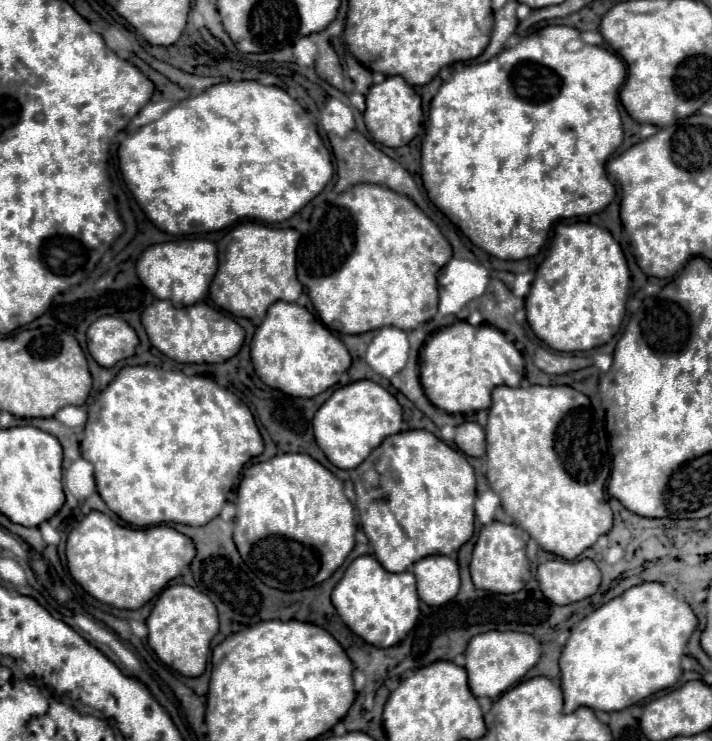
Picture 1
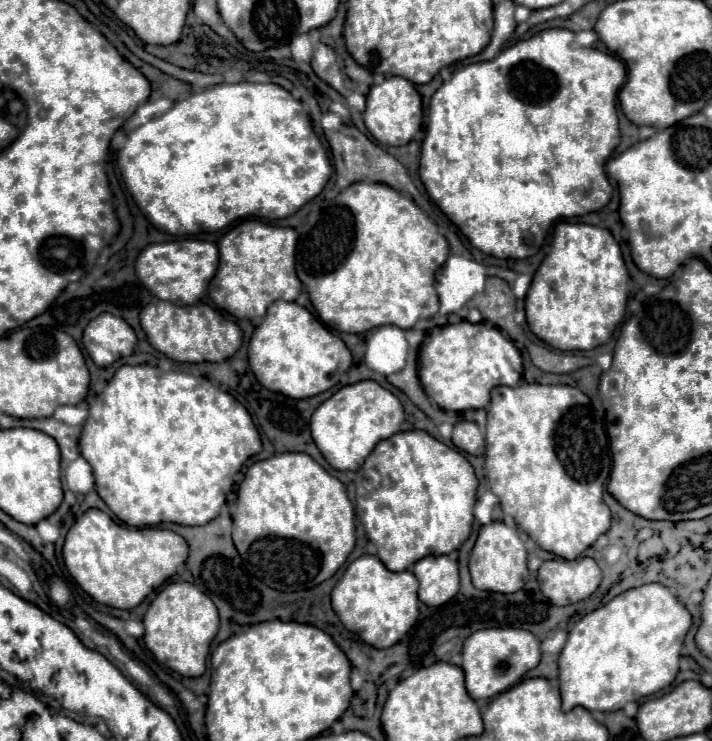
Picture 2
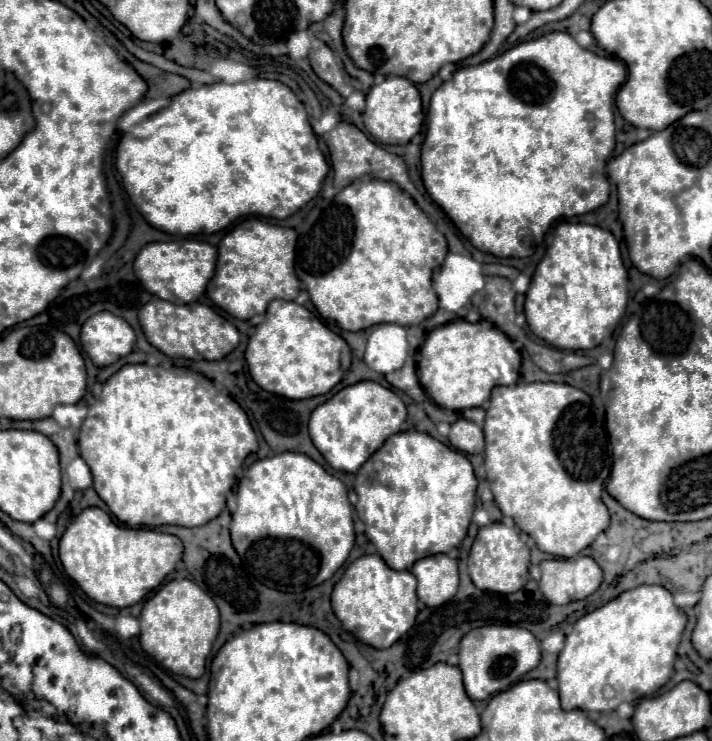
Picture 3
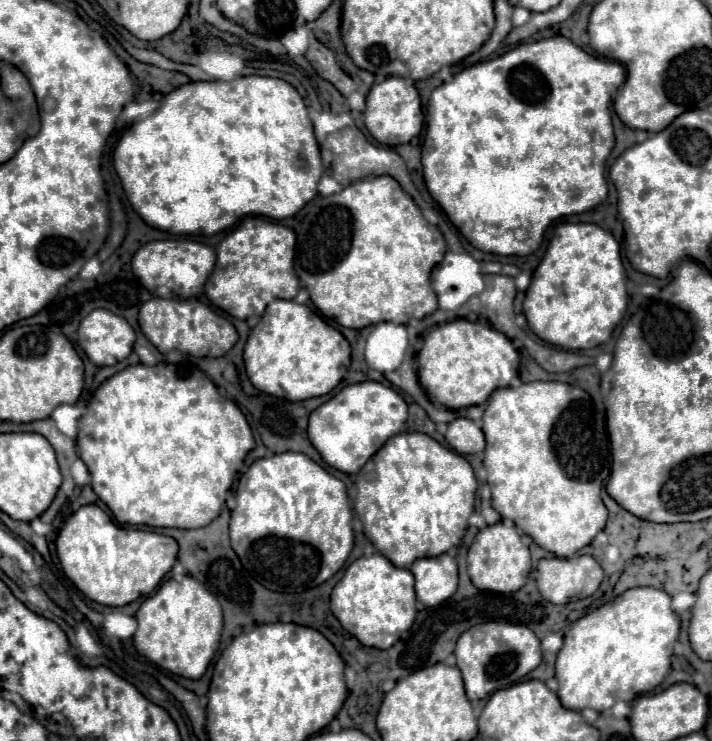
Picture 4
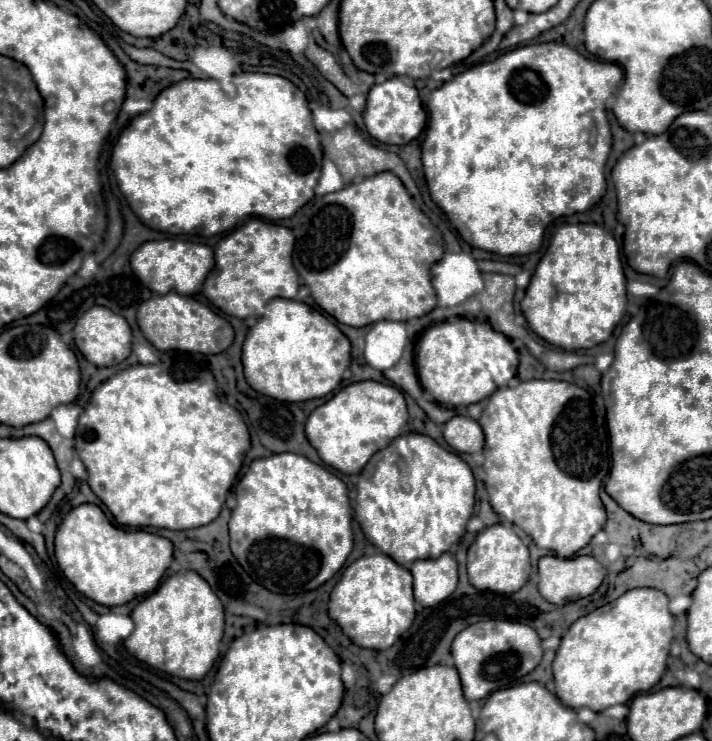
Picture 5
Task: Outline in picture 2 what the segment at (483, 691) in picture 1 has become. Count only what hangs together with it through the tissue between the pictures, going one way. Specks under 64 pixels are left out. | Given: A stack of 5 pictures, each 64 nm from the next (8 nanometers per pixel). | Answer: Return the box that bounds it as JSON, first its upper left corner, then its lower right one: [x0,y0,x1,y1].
[462,626,540,698]

